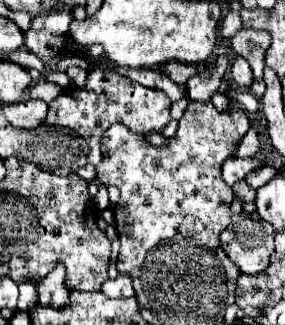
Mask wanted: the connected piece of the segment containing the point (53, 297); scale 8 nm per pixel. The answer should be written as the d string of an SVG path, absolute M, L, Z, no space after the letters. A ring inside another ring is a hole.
M56 266L44 282L38 282L38 292L40 292L40 304L52 306L52 308L62 308L68 302L68 286L64 286L66 270L64 266Z

